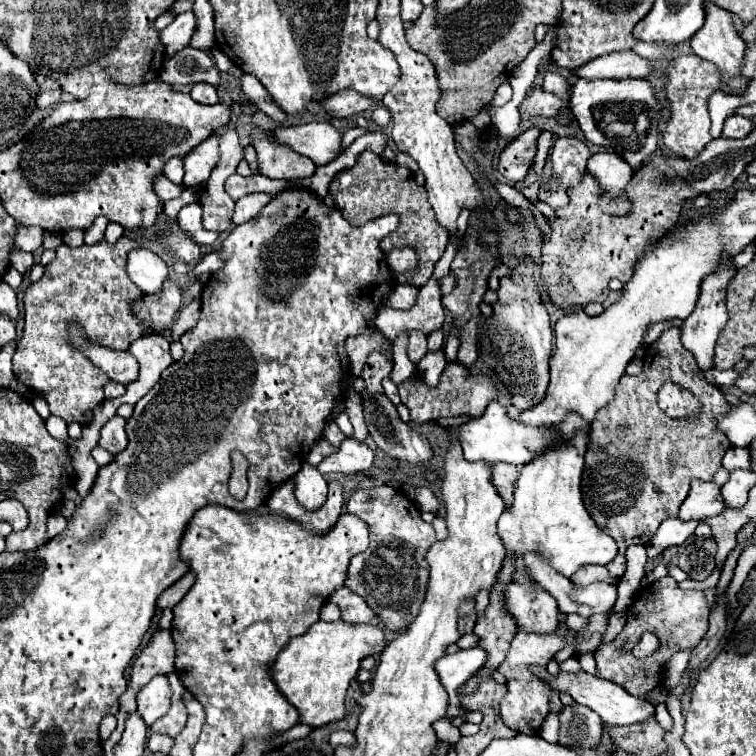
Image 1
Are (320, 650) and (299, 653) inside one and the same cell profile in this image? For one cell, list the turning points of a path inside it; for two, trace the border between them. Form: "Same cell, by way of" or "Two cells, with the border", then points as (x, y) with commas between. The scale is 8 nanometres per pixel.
Same cell, by way of (310, 653)

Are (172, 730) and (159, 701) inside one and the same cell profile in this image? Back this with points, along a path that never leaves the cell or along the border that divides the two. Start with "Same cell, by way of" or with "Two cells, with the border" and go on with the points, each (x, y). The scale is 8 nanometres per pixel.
Two cells, with the border (149, 728), (159, 718), (162, 718), (163, 716), (165, 716), (165, 714), (167, 714), (167, 712), (169, 712), (172, 706), (172, 697), (176, 693)

